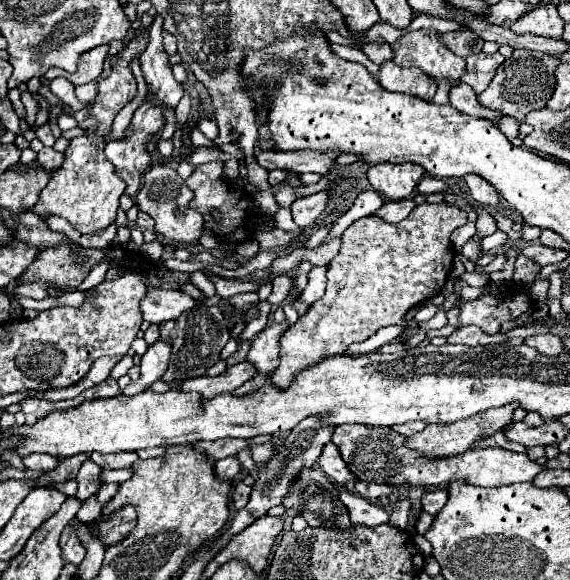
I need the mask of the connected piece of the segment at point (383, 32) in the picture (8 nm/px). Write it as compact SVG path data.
M377 22L377 24L367 32L367 38L369 38L371 42L377 40L377 38L383 38L386 43L391 44L393 40L399 38L399 30L395 30L395 26L391 26L390 24Z

